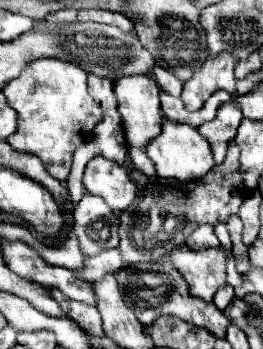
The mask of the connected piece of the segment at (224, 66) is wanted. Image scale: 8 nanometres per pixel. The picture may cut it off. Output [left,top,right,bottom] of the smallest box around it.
[183,52,235,110]

